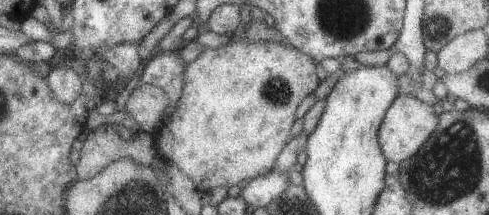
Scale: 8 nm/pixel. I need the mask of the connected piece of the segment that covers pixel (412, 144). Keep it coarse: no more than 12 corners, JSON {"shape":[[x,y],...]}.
{"shape":[[397,95],[377,130],[381,154],[397,164],[433,134],[437,115]]}

